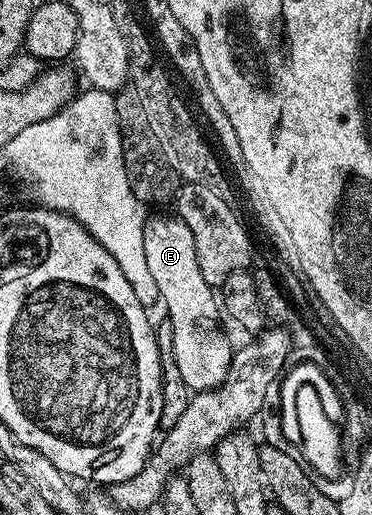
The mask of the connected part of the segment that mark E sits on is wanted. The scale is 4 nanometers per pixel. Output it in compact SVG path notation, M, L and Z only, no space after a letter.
M177 214L148 215L143 221L142 237L149 274L153 282L157 282L160 301L167 310L174 360L182 380L193 392L218 388L228 373L235 348L223 330L223 316L216 291L202 277L189 226Z

